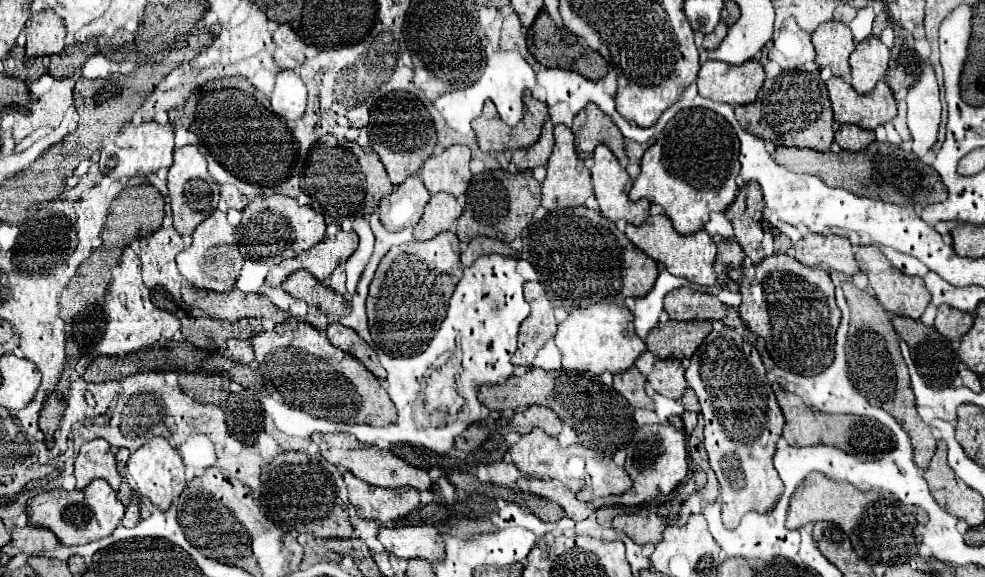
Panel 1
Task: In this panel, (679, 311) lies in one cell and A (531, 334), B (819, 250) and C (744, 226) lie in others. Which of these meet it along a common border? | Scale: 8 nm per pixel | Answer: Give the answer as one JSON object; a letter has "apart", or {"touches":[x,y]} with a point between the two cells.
{"A":"apart","B":"apart","C":"apart"}

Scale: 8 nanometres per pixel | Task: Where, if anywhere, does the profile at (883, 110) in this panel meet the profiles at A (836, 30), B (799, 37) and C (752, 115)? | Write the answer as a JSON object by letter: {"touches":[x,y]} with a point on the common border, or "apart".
{"A":{"touches":[840,76]},"B":"apart","C":{"touches":[829,100]}}

